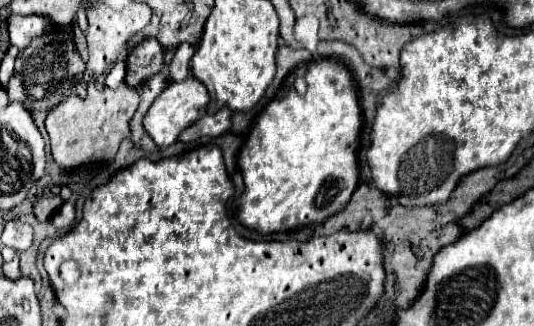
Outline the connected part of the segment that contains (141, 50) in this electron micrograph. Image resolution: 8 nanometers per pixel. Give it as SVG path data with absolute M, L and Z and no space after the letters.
M146 38L134 46L126 58L126 84L136 88L140 82L146 82L164 64L164 50L154 38Z

